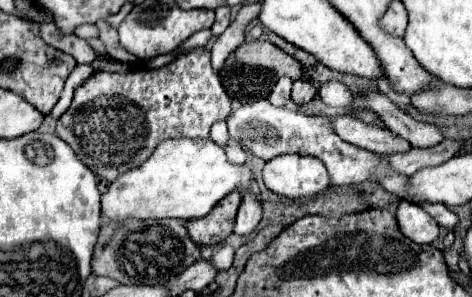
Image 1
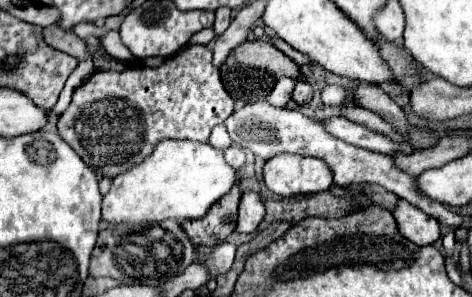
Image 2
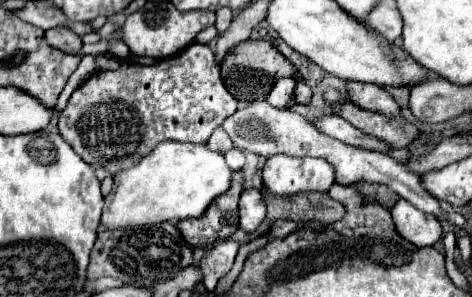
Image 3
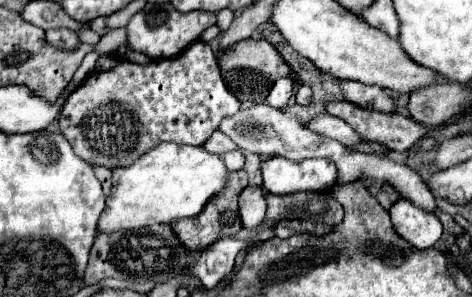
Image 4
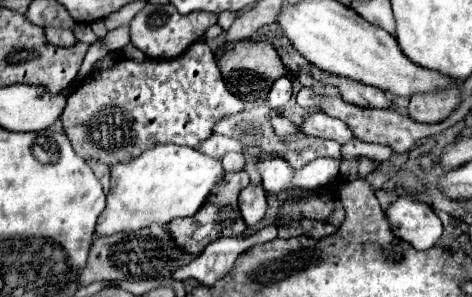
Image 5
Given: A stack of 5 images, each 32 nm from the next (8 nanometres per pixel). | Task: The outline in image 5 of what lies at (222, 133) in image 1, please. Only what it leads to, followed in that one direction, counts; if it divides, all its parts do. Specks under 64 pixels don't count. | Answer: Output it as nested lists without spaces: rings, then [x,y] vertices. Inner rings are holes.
[[[212,134],[208,140],[204,140],[204,144],[198,146],[198,150],[202,150],[204,154],[212,156],[212,158],[222,158],[228,152],[250,152],[250,154],[260,154],[256,148],[246,150],[238,140],[232,140],[228,136],[220,136],[220,134]]]

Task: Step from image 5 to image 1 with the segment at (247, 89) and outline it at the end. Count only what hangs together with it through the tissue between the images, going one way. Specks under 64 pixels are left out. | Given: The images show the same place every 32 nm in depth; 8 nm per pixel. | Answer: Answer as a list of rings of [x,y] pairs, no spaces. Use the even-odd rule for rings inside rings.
[[[268,40],[244,42],[242,46],[236,48],[236,52],[230,54],[230,58],[226,60],[226,64],[220,70],[220,82],[226,90],[226,94],[240,104],[248,104],[248,102],[266,98],[272,92],[270,88],[276,84],[276,78],[282,78],[282,76],[298,80],[304,76],[304,66],[294,56],[286,54],[282,48],[274,46]]]

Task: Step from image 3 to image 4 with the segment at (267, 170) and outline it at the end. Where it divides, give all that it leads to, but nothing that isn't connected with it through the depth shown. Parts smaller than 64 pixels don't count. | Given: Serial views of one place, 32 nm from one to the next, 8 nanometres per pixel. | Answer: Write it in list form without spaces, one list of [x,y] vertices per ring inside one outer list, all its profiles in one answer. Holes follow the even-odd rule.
[[[272,156],[262,162],[264,188],[272,194],[294,194],[302,190],[326,192],[336,182],[336,166],[326,158],[292,162],[284,156]]]

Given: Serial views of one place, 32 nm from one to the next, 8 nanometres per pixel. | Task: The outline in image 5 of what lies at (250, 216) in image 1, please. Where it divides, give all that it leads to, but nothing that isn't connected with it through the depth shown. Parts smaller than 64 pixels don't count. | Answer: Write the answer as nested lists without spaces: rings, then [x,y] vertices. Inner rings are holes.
[[[248,184],[240,192],[240,212],[248,228],[254,228],[266,214],[266,192],[262,186]]]

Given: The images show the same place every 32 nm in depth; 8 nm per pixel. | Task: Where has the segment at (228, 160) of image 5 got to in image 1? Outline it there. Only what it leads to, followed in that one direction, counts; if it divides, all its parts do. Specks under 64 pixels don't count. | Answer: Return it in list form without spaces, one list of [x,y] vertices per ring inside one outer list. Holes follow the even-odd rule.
[[[238,144],[236,146],[228,146],[226,154],[228,154],[230,162],[236,162],[236,164],[242,164],[248,158],[248,152],[242,146],[238,146]]]

